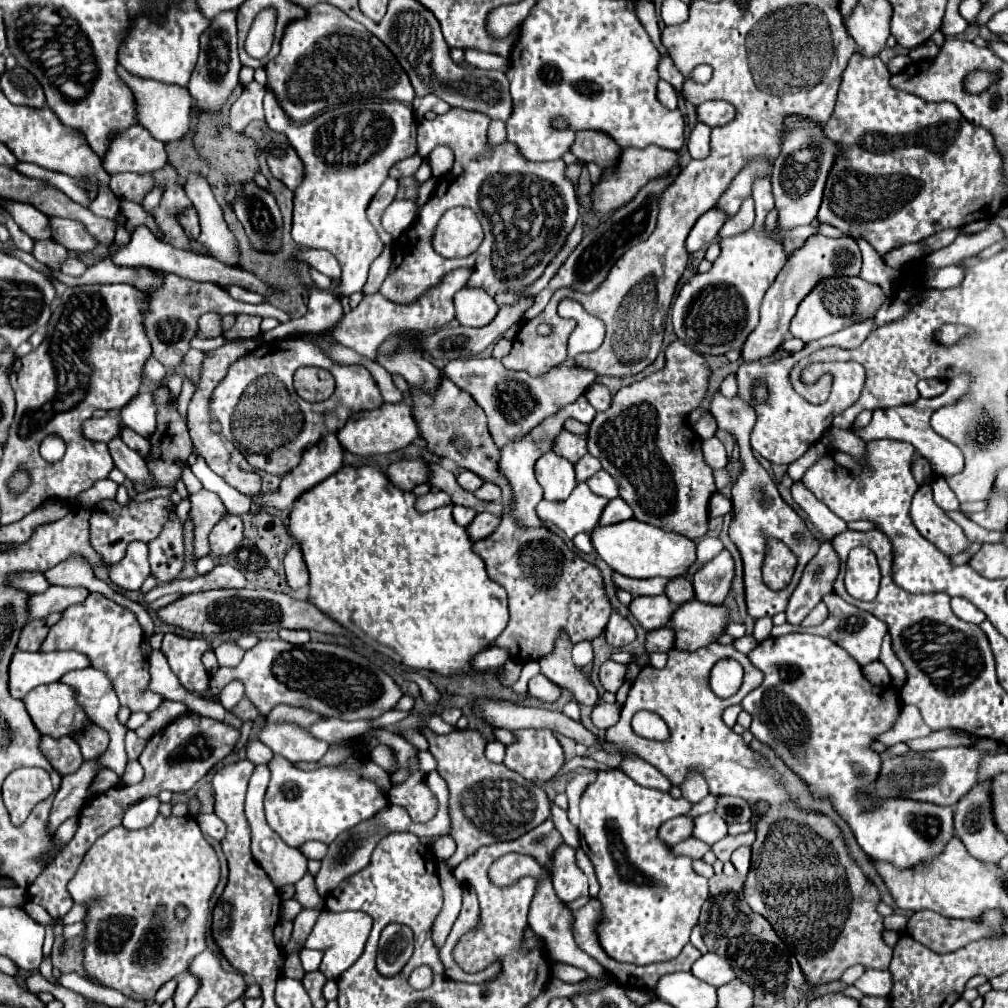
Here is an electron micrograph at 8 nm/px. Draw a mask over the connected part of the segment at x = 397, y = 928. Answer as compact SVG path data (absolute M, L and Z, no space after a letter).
M387 925L379 939L377 969L381 975L397 975L413 953L413 933L405 925Z

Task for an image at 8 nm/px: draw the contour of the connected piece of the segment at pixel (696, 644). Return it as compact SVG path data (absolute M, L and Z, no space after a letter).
M691 599L677 607L669 619L669 627L675 631L673 649L677 651L697 651L723 635L727 625L727 609L697 603Z

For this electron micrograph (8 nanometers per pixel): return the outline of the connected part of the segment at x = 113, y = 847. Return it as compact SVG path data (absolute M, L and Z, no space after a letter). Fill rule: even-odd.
M161 813L153 825L129 831L123 825L113 827L99 837L83 857L75 877L69 881L69 893L73 903L85 905L87 913L85 939L83 939L83 967L89 979L99 981L105 987L121 991L135 1001L149 1001L159 987L169 979L187 971L189 963L207 947L205 931L209 921L209 897L219 883L219 861L213 847L205 841L197 821L191 815L163 817ZM177 907L187 907L189 917L179 921L175 917Z

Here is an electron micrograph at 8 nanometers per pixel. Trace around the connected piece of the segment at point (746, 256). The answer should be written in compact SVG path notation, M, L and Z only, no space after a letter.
M763 175L753 181L753 199L755 199L755 223L749 231L739 233L735 237L721 239L721 255L713 263L709 273L695 275L689 279L673 307L673 329L677 337L697 353L723 355L729 349L741 349L747 335L759 323L759 307L767 287L773 285L777 273L787 263L787 255L781 241L771 239L763 231L763 221L767 211L775 207L775 199L771 193L771 177Z

